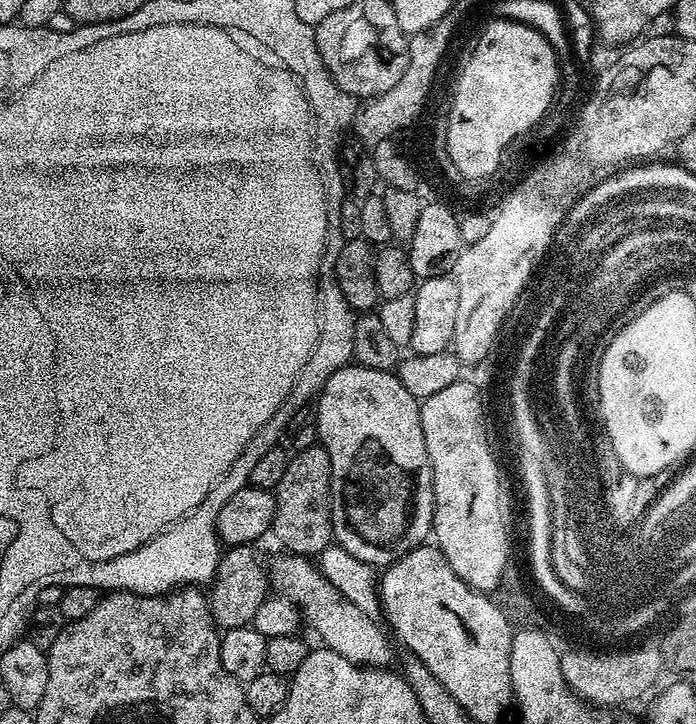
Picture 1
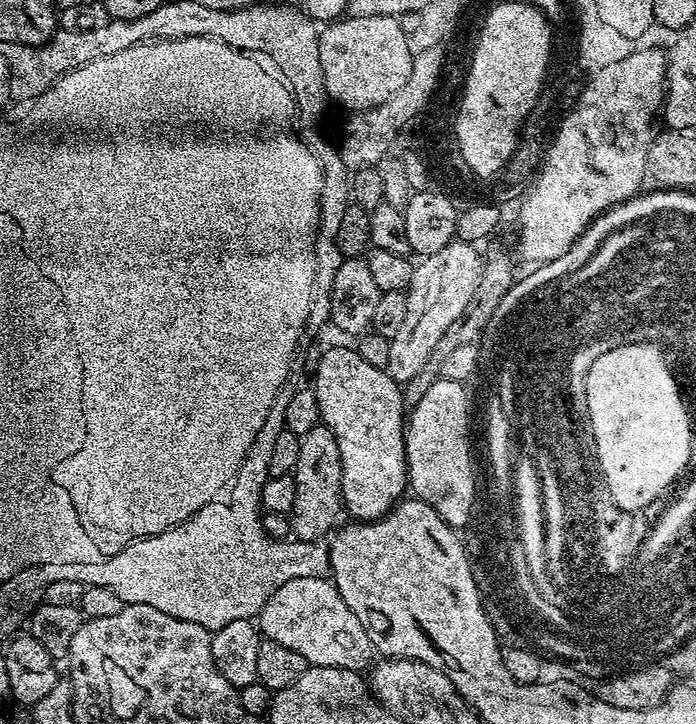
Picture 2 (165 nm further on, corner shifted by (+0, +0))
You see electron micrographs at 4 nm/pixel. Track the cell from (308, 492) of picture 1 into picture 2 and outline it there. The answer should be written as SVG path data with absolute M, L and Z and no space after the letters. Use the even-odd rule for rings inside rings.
M323 422L300 437L294 475L298 494L294 494L294 506L290 513L291 535L298 540L319 540L327 537L337 527L336 519L342 516L344 499L342 498L342 454L339 450L338 438Z

